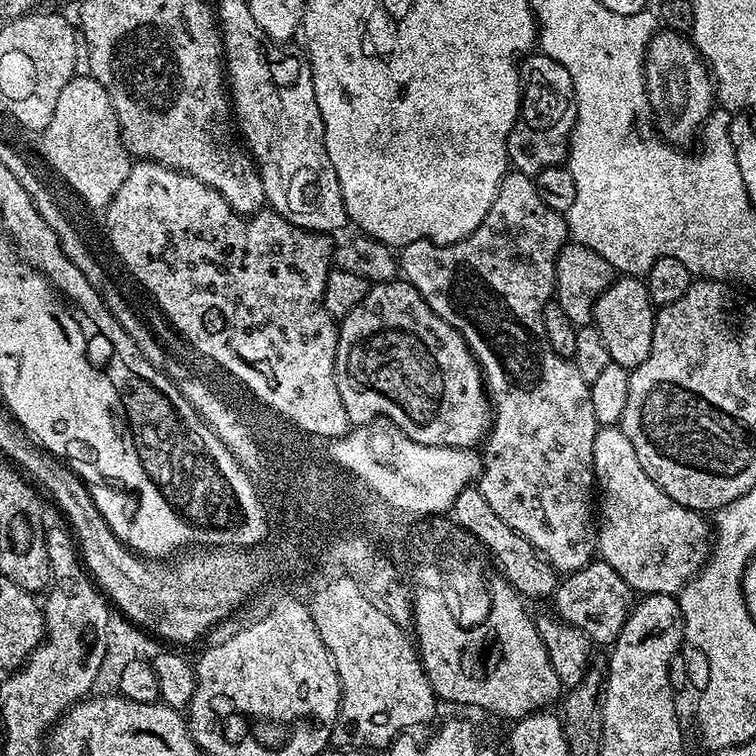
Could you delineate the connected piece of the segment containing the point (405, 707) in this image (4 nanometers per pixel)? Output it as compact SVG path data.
M340 574L337 580L329 579L320 586L310 600L310 611L318 634L332 653L332 661L340 679L340 709L332 727L331 743L340 748L387 748L397 736L407 733L408 728L424 724L436 712L438 697L430 686L420 654L415 643L404 637L401 626L375 599L365 595L364 589L348 575Z

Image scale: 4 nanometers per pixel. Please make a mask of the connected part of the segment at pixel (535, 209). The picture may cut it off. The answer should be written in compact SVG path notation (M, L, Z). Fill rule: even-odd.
M512 170L505 175L504 181L498 186L498 194L478 230L474 230L465 240L459 240L453 244L435 244L429 240L415 240L405 244L398 252L398 268L403 279L407 280L422 294L424 301L454 330L462 334L462 338L472 351L472 357L480 365L480 371L484 378L484 387L494 413L492 423L482 441L482 471L478 477L478 489L482 498L490 504L498 518L506 525L513 528L526 542L536 547L537 552L556 569L557 573L567 574L577 572L587 564L593 563L598 552L598 528L594 523L594 438L598 431L598 425L594 418L594 405L590 402L590 385L578 374L571 359L554 354L550 342L544 333L542 326L542 314L544 307L553 299L556 291L556 255L561 248L569 243L570 233L568 222L563 212L555 212L542 202L540 191L536 189L536 181L533 177L523 176L522 173Z

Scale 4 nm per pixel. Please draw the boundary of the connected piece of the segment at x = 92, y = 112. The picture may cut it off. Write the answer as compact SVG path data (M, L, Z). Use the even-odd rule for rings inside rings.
M77 74L62 86L58 106L54 106L54 118L50 118L39 140L48 159L47 167L52 167L92 210L107 209L133 166L120 136L120 123L114 114L114 106L104 87L91 74Z

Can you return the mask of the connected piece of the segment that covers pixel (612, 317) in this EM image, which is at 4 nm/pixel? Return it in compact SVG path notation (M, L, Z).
M627 274L613 279L612 285L596 299L592 319L598 334L602 334L602 342L606 342L606 350L610 350L612 363L631 370L646 362L654 338L656 312L643 279Z

